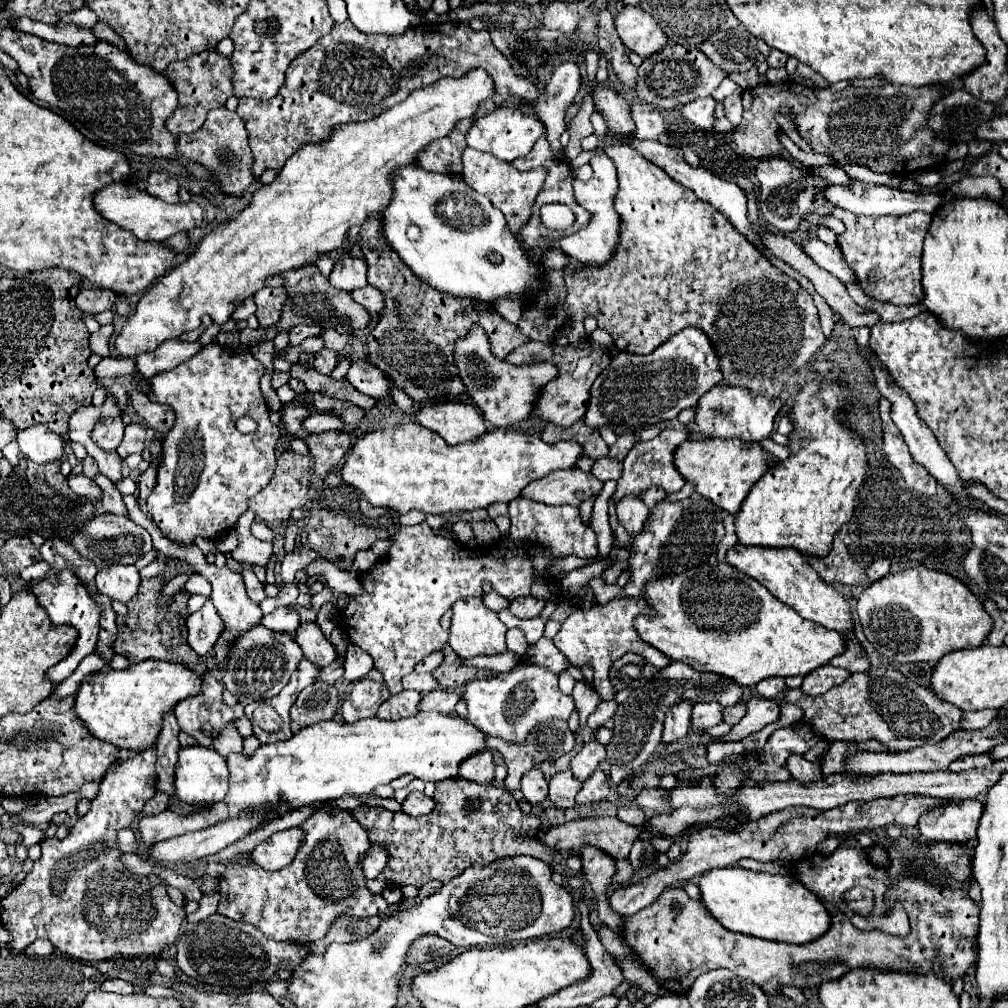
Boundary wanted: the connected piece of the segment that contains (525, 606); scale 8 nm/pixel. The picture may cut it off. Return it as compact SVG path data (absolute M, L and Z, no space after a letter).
M534 596L518 598L518 600L510 602L510 606L508 606L508 610L510 610L516 618L536 618L542 608L544 608L544 600L538 600L538 598L534 598Z

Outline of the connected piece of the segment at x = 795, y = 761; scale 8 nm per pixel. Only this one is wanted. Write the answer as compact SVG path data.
M794 754L788 758L786 768L790 770L790 774L798 780L798 782L814 782L818 778L822 778L822 774L818 772L818 768L814 768L814 764L810 764L804 756Z

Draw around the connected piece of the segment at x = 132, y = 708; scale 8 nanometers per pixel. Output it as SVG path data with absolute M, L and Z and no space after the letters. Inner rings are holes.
M142 660L124 670L106 666L80 682L74 700L74 714L98 740L138 752L156 742L162 716L186 696L194 696L194 692L200 688L200 682L200 676L174 662Z

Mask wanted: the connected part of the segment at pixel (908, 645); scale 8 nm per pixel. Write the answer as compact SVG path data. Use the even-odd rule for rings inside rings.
M924 566L888 574L882 580L872 582L858 598L858 618L862 620L862 630L868 642L892 662L938 662L952 650L982 646L992 630L990 614L984 612L978 596L962 580Z

